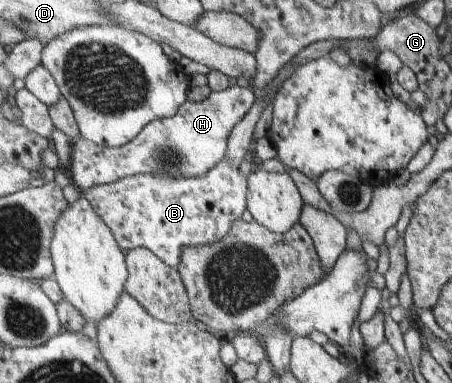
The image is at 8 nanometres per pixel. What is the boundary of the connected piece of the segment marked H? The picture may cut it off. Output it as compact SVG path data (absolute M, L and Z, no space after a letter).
M235 85L225 91L213 91L201 102L187 100L175 117L152 121L133 141L121 147L106 148L79 137L73 141L68 174L82 193L95 185L114 184L134 175L203 177L223 161L231 132L250 112L255 101L252 86Z

